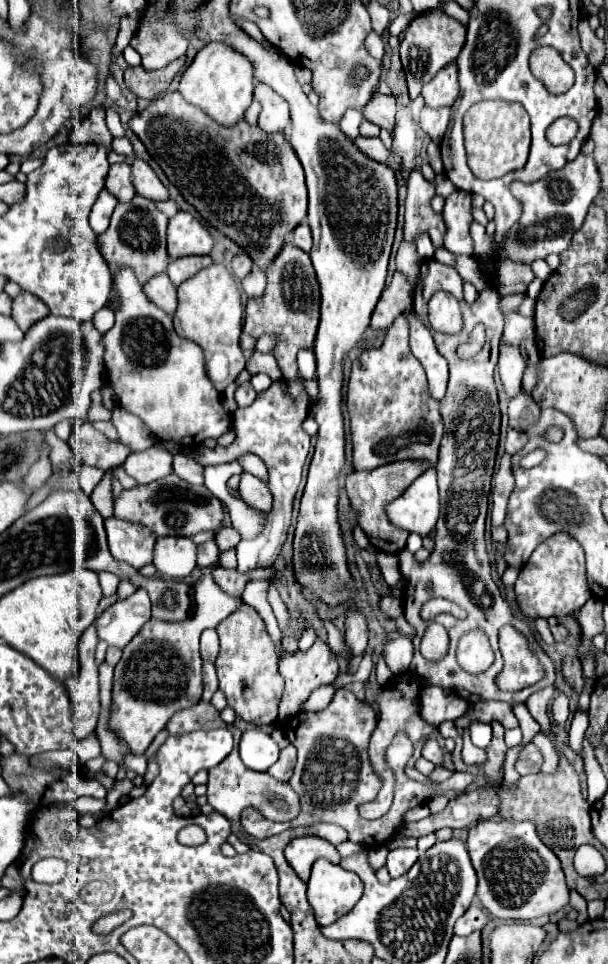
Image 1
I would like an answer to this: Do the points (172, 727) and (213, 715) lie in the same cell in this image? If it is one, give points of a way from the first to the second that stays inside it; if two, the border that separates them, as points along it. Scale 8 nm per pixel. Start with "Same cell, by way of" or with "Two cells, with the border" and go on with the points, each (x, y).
Same cell, by way of (176, 721)

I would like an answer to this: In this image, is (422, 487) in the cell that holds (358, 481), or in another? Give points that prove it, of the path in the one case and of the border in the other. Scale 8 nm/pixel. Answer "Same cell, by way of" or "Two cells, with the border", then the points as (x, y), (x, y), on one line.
Two cells, with the border (395, 525), (387, 516), (387, 504), (402, 496), (403, 492), (419, 476), (422, 476), (433, 466)

